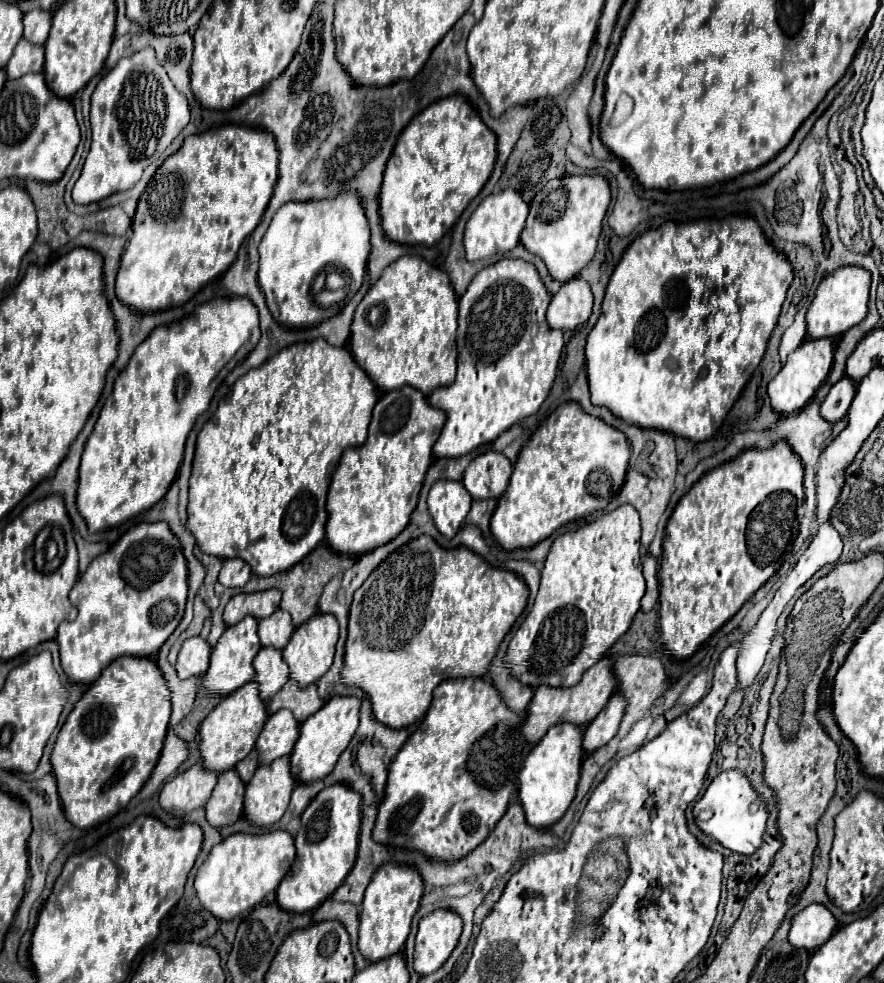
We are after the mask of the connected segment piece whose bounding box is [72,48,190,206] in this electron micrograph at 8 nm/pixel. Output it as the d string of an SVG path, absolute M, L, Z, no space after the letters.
M152 48L122 58L102 76L92 94L92 144L82 174L72 190L74 202L86 206L116 192L130 190L188 122L188 98L174 88Z

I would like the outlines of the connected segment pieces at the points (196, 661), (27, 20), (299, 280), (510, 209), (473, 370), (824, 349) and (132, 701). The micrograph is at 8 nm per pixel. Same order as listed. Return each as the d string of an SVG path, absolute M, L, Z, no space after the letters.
M196 636L196 638L184 640L182 650L178 654L178 662L176 662L178 676L180 678L204 676L210 666L210 654L212 654L212 648L204 638Z
M36 8L24 16L24 38L32 44L44 44L50 32L52 12Z
M356 192L336 198L288 202L272 218L260 246L258 282L272 318L288 328L306 328L334 316L336 308L320 308L312 298L312 282L326 266L340 266L352 276L352 294L362 286L370 256L370 228Z
M508 188L498 194L490 194L484 202L480 202L480 206L476 208L476 212L470 216L466 224L464 248L468 260L476 262L482 258L490 258L492 254L512 250L520 242L520 232L524 228L526 216L528 216L528 204L516 190Z
M504 258L474 276L466 294L460 298L460 320L458 320L458 338L456 338L456 346L458 346L456 380L454 384L436 388L428 396L428 402L434 408L444 410L448 416L442 434L434 444L434 456L456 458L468 454L484 444L494 442L502 432L506 432L518 420L538 412L542 402L548 398L548 392L556 378L556 368L564 346L562 332L552 330L546 322L548 304L550 304L550 294L544 282L540 280L536 266L526 260Z
M820 338L820 340L806 340L802 346L798 346L784 362L782 370L776 374L776 378L768 384L768 396L772 402L772 408L780 414L792 414L796 410L802 410L818 386L826 380L830 368L832 368L832 358L834 358L834 344L830 338Z
M116 658L68 714L52 750L62 808L72 826L86 830L116 816L148 780L170 720L170 690L150 658Z

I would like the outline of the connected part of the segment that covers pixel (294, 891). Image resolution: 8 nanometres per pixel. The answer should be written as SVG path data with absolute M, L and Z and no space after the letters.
M334 784L324 788L300 816L300 830L294 838L296 860L280 888L276 890L276 902L288 912L310 912L318 908L332 892L344 882L356 862L358 836L360 836L360 802L362 796L346 784Z

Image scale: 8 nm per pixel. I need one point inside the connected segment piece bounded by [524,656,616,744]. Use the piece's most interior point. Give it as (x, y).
(580, 704)

